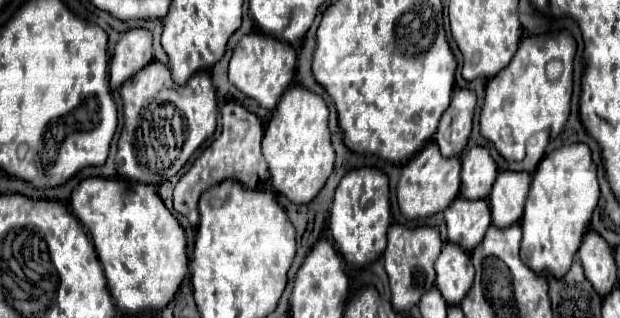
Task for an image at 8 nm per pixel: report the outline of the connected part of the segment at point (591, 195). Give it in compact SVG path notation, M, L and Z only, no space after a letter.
M569 144L545 156L533 174L525 214L521 218L521 260L535 274L563 278L573 264L585 232L589 230L591 214L597 202L599 184L589 146Z

